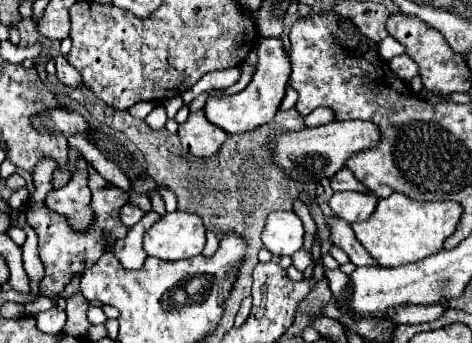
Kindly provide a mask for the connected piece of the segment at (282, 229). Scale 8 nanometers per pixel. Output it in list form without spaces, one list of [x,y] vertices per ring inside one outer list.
[[[273,211],[267,217],[261,241],[273,255],[293,255],[303,247],[303,223],[293,211]]]

